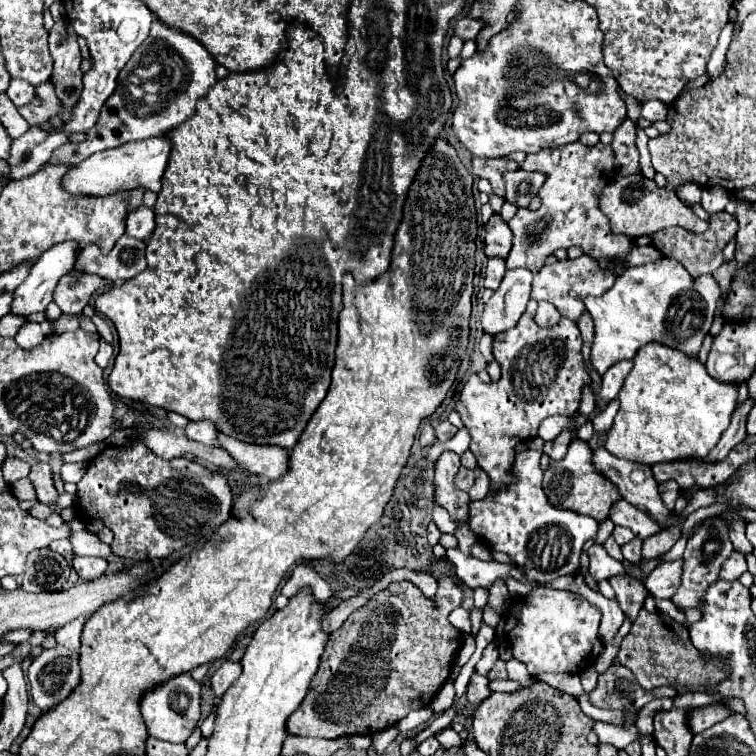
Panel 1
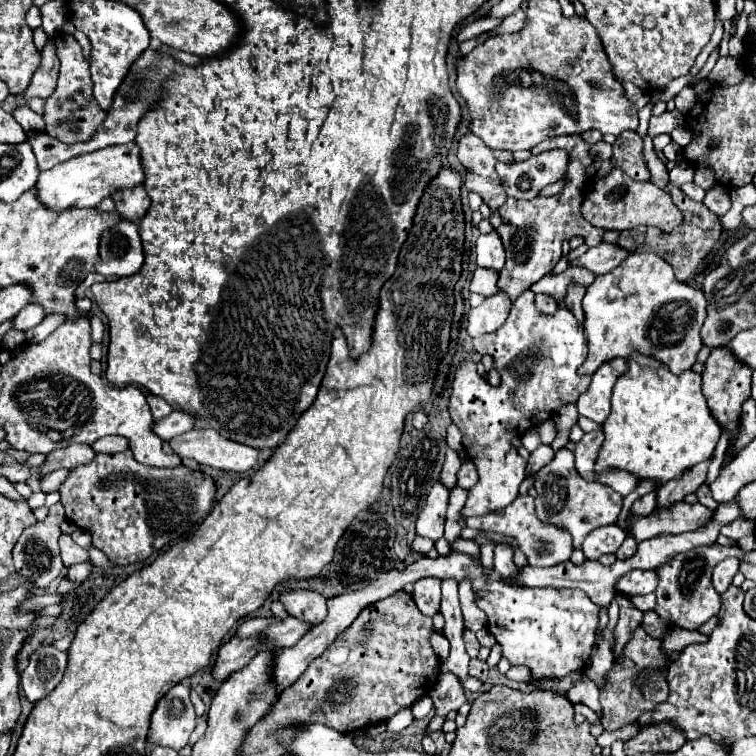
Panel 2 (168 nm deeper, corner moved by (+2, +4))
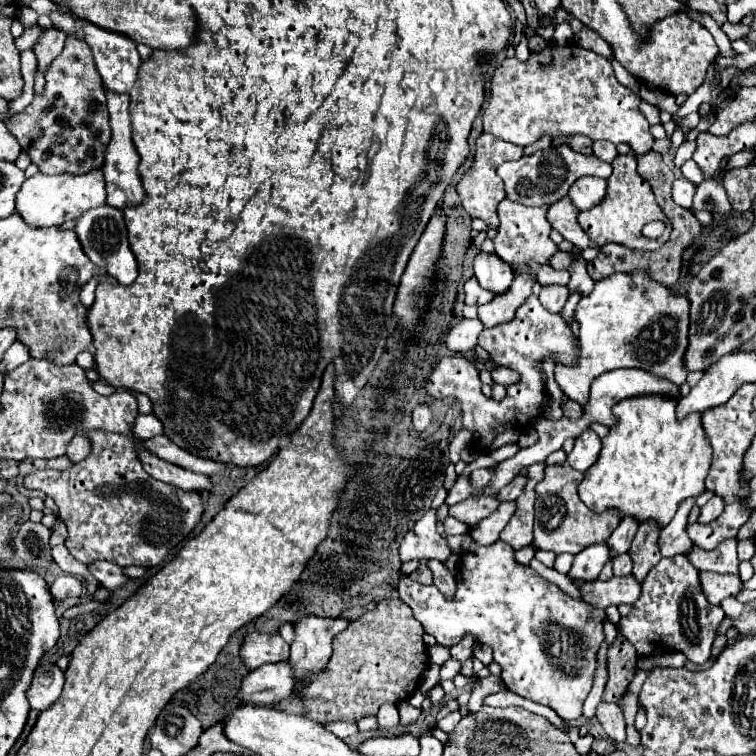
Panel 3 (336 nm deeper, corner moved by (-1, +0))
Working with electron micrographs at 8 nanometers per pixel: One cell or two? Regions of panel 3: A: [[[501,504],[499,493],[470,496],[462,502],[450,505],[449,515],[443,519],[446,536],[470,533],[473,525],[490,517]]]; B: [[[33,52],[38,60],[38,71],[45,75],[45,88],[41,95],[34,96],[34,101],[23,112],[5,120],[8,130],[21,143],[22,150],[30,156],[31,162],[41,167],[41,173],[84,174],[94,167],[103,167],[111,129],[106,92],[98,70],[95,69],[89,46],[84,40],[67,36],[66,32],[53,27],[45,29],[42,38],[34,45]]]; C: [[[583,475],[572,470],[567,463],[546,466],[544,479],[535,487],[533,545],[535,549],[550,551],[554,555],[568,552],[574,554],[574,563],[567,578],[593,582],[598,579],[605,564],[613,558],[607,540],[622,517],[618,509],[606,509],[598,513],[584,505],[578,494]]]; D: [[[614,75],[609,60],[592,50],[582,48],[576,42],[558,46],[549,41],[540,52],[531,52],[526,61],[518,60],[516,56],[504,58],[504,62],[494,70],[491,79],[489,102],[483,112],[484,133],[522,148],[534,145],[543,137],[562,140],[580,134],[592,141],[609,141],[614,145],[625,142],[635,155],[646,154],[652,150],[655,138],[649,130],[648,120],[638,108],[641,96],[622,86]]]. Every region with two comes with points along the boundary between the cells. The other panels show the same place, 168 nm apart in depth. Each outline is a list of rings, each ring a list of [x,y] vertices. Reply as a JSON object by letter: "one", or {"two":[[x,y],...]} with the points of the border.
{"A":{"two":[[449,515],[461,521],[472,525]]},"B":{"two":[[67,36],[61,51],[51,62],[45,74]]},"C":{"two":[[606,542],[590,543],[574,554]]},"D":"one"}

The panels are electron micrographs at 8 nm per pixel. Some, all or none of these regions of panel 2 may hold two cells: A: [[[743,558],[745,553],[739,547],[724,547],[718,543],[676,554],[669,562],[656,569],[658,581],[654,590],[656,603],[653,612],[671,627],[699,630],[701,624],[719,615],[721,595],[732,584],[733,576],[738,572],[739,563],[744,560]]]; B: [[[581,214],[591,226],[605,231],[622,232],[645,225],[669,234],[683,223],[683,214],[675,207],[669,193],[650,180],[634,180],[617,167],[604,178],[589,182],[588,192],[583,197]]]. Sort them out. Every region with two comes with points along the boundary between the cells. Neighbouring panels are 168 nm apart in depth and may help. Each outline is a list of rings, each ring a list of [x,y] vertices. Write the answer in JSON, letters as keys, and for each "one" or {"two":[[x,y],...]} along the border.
{"A":{"two":[[739,561],[733,556],[727,557],[711,572],[710,579],[712,585],[720,595]]},"B":"one"}

